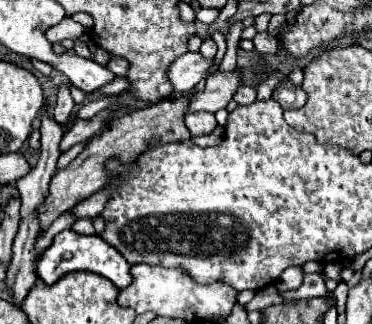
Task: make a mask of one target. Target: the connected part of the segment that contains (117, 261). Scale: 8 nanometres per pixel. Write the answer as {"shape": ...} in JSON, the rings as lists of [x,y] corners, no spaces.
{"shape":[[[73,230],[59,232],[59,236],[55,236],[51,248],[47,248],[47,252],[43,252],[43,256],[37,262],[37,276],[41,280],[45,280],[45,284],[53,284],[59,280],[59,276],[77,272],[77,270],[95,272],[95,274],[111,280],[119,290],[127,288],[127,284],[133,282],[131,264],[121,256],[121,252],[117,248],[113,248],[109,242],[105,242],[99,234],[85,236],[85,234],[77,234]]]}

